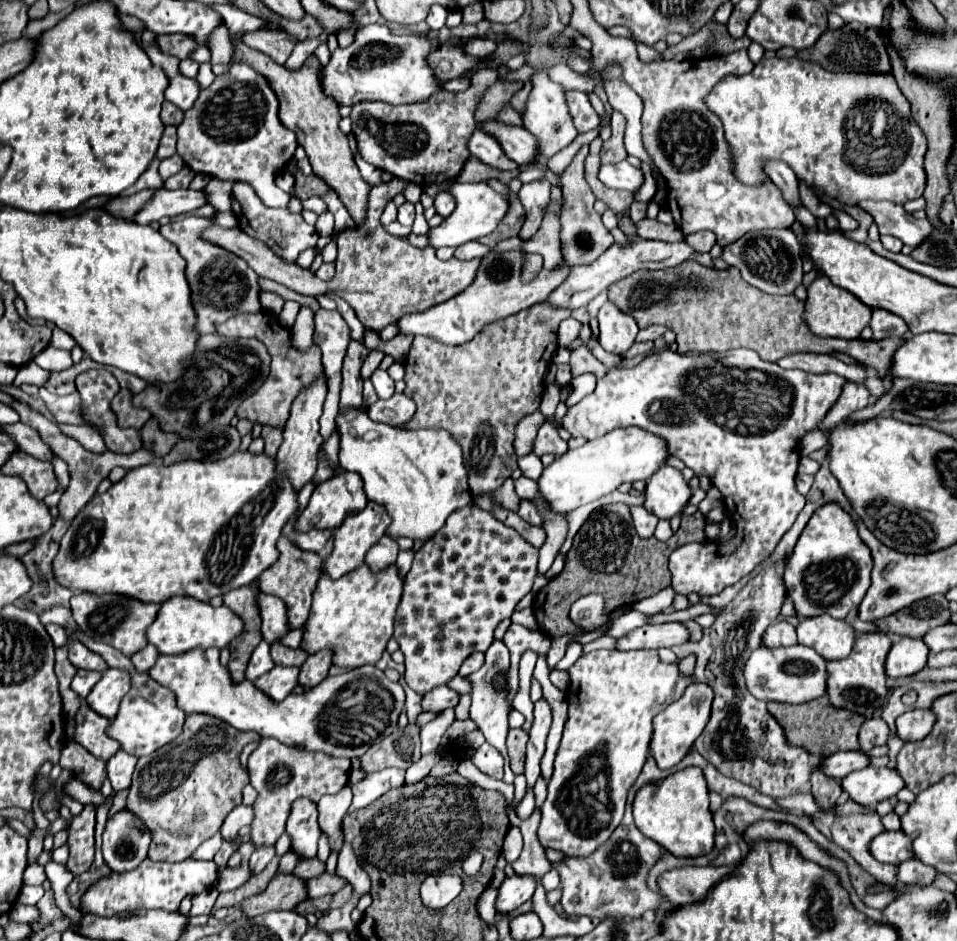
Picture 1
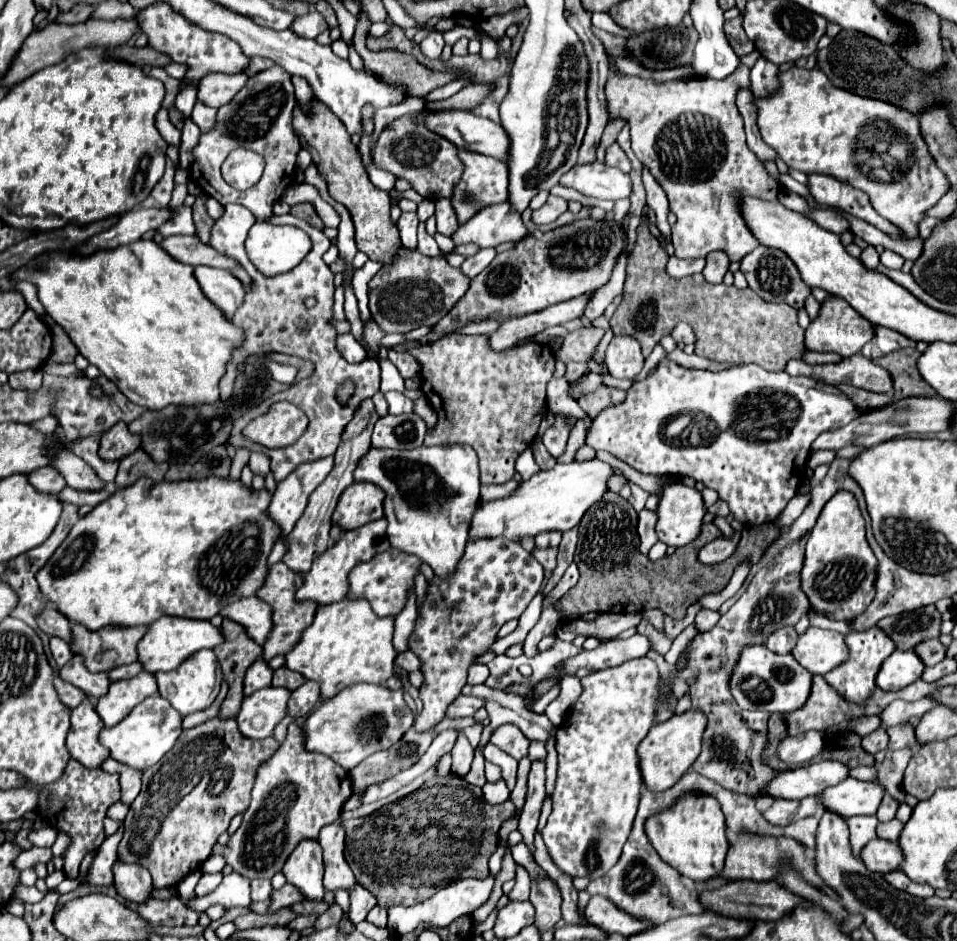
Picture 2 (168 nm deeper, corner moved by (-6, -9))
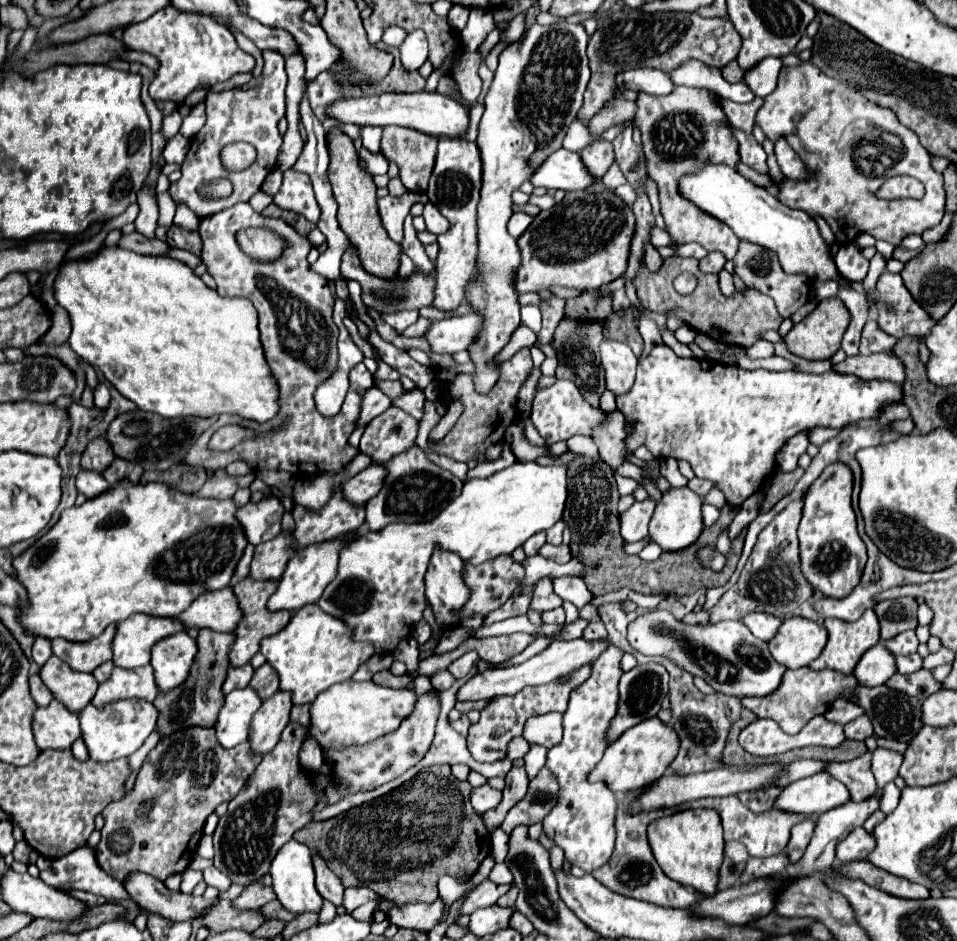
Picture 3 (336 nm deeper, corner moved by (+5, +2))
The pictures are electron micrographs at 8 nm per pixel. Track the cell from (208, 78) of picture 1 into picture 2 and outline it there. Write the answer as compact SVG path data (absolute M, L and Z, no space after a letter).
M197 103L191 119L201 129L201 133L209 133L217 125L217 109L211 109L211 107L205 107L203 103Z

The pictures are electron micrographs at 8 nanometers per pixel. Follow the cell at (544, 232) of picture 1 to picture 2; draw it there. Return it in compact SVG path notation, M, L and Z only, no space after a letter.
M741 65L729 79L691 79L691 81L667 81L653 83L631 75L611 75L605 85L609 117L621 117L631 127L633 153L637 159L649 167L651 175L663 187L669 199L669 209L677 215L677 223L673 225L673 247L675 257L707 257L713 251L723 251L731 261L741 261L747 253L751 253L759 243L749 235L745 221L739 213L739 197L751 195L761 199L777 199L779 183L769 177L765 167L759 163L757 155L745 143L743 119L735 105L737 87L749 87L749 67Z

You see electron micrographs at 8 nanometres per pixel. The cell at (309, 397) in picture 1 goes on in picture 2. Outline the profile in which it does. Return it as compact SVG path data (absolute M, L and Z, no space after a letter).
M325 457L319 459L317 463L305 463L305 467L299 467L297 471L293 471L293 475L289 475L289 479L277 485L277 491L271 499L267 513L281 529L279 539L287 537L293 531L297 519L305 511L309 495L317 485L325 481L331 469L333 469L333 457Z

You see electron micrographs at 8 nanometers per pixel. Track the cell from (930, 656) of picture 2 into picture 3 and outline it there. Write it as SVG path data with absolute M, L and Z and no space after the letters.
M910 630L910 632L902 632L898 634L894 640L888 640L888 642L880 642L880 644L886 644L886 648L890 648L890 652L894 656L908 656L908 654L914 654L918 650L918 638L916 638L916 632Z

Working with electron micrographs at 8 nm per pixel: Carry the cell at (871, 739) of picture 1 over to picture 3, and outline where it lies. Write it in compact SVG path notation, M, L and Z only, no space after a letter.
M860 716L860 718L852 720L852 722L848 722L848 724L844 726L844 734L846 734L846 738L850 738L850 740L866 740L868 736L874 736L870 718L868 718L868 716Z

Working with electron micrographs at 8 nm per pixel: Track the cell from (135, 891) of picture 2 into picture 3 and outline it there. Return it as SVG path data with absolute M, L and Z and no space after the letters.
M134 872L134 876L126 876L122 884L140 908L174 922L192 920L200 916L210 904L214 904L212 900L204 900L202 896L194 898L190 894L170 892L160 880L154 880L154 876L146 876L144 872Z

